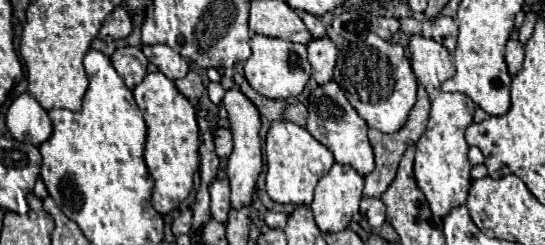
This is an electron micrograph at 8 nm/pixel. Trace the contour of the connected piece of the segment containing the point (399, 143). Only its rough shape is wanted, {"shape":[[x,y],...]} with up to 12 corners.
{"shape":[[418,86],[408,122],[394,134],[368,130],[376,168],[364,196],[380,198],[404,150],[426,130],[430,98]]}

